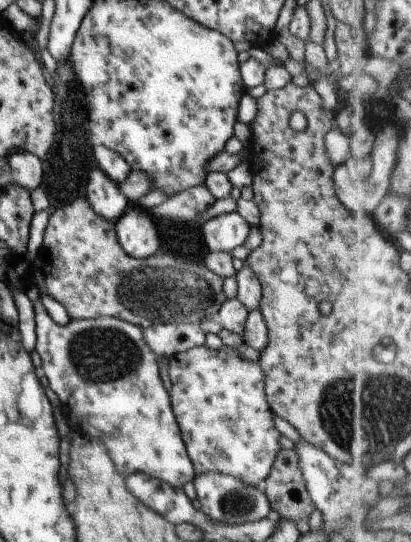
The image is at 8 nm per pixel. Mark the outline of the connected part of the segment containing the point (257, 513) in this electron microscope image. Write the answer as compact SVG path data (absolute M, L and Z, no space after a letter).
M222 473L196 474L193 479L198 506L212 521L228 523L228 525L260 521L267 517L271 510L270 501L258 487L244 485L240 479Z

